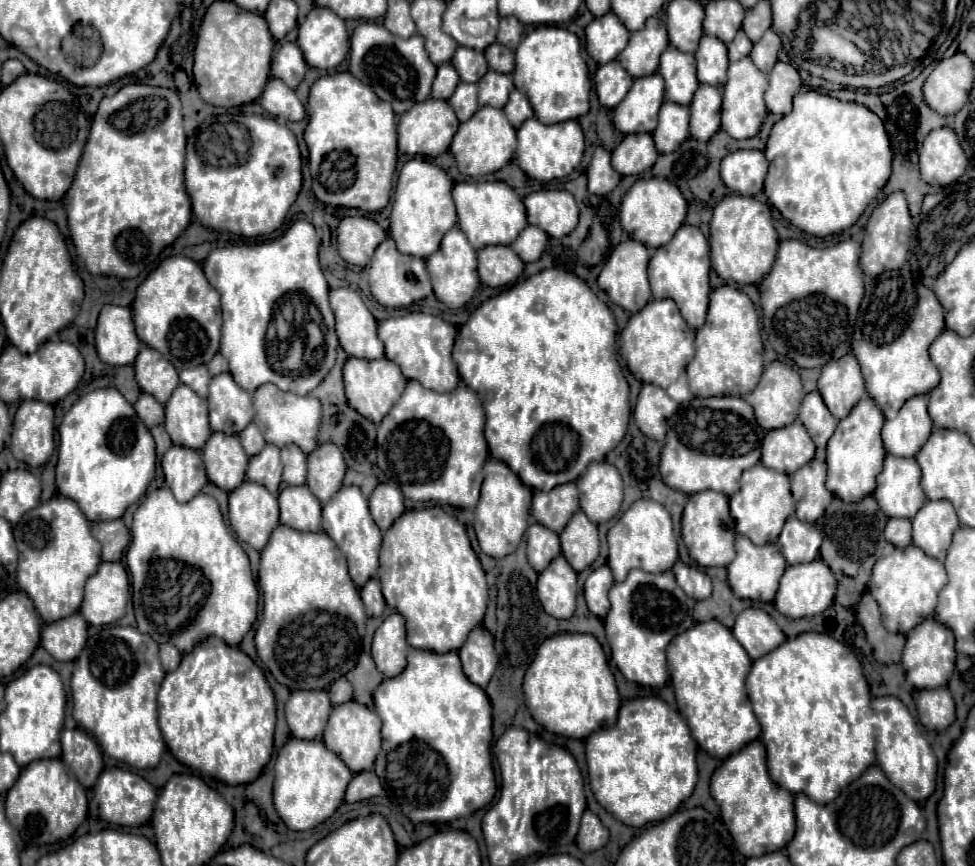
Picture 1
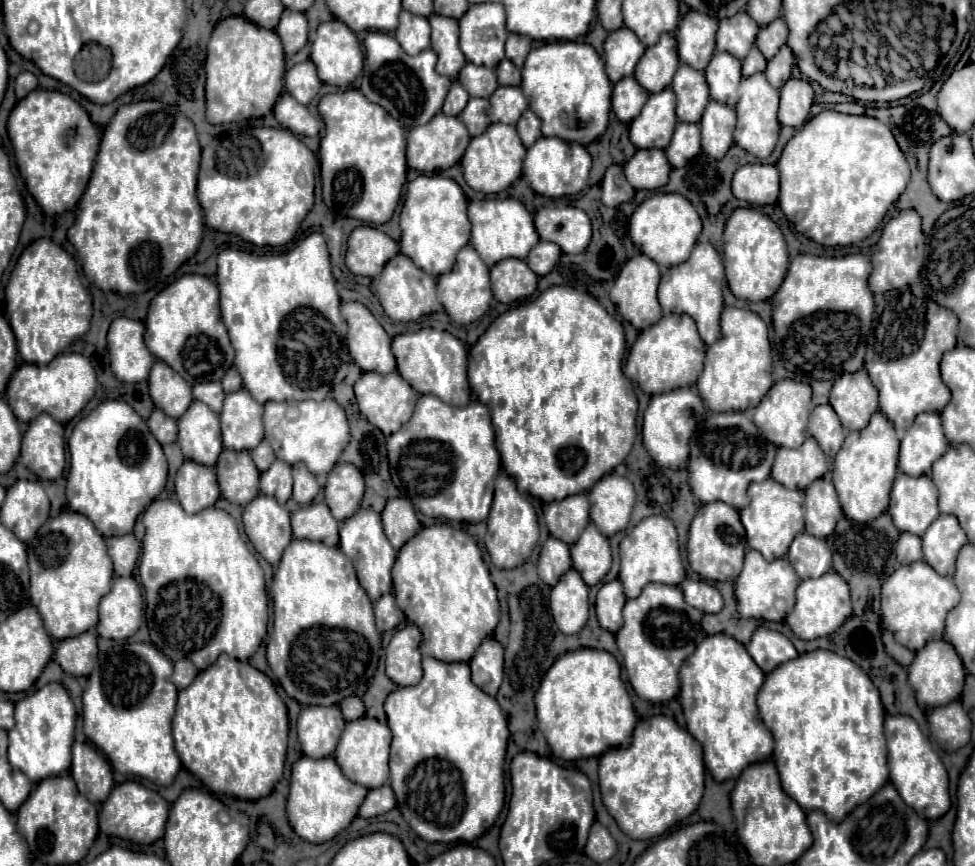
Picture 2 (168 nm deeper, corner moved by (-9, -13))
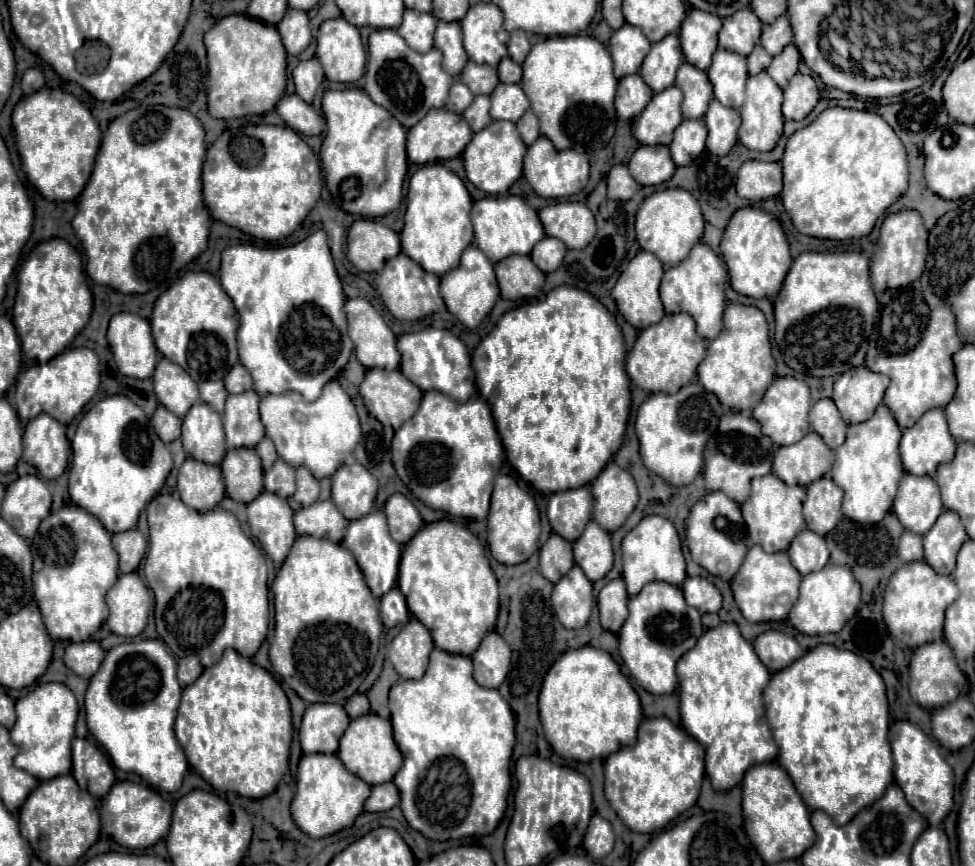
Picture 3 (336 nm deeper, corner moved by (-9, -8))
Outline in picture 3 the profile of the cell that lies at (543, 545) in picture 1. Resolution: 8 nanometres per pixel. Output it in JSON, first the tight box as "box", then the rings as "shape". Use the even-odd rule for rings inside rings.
{"box":[540,533,574,583],"shape":[[[552,533],[540,549],[540,571],[542,571],[542,575],[548,581],[556,583],[562,575],[566,575],[570,571],[572,565],[574,565],[572,545],[564,537]]]}

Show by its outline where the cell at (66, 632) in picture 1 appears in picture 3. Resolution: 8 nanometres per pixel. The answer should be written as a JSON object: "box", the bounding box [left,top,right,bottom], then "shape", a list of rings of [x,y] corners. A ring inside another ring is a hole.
{"box":[64,641,104,679],"shape":[[[98,641],[70,643],[64,651],[66,667],[84,679],[90,679],[98,671],[102,659],[104,659],[104,649],[100,647]]]}

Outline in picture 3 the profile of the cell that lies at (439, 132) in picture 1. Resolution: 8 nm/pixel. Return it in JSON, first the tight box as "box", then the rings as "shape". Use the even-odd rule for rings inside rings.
{"box":[406,109,472,165],"shape":[[[430,109],[430,113],[426,113],[426,117],[408,131],[408,145],[406,145],[408,161],[426,165],[426,163],[454,159],[462,155],[470,139],[472,139],[472,129],[466,125],[462,115],[452,113],[448,109]]]}

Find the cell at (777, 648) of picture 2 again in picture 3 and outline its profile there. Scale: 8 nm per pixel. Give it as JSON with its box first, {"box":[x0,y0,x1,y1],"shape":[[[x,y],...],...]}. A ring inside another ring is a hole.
{"box":[754,629,804,673],"shape":[[[776,629],[758,635],[754,639],[754,651],[758,653],[760,661],[770,669],[770,673],[788,667],[794,659],[802,657],[804,653],[794,637],[788,637],[786,633]]]}

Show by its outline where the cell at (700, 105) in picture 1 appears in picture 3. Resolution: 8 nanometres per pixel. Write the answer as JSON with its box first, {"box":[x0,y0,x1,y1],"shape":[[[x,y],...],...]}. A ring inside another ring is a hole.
{"box":[706,101,740,155],"shape":[[[712,101],[706,115],[708,127],[706,149],[714,155],[726,155],[736,143],[736,131],[740,125],[740,113],[732,107],[724,107],[720,101]]]}

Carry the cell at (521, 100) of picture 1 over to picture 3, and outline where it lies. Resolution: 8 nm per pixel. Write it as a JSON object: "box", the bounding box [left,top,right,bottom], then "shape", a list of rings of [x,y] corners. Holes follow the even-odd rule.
{"box":[516,109,540,145],"shape":[[[528,109],[522,119],[516,123],[520,135],[522,135],[522,141],[526,145],[532,145],[538,137],[540,137],[540,123],[538,123],[538,117]]]}

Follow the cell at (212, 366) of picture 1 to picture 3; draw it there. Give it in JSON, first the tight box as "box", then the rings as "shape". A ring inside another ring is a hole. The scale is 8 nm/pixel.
{"box":[224,365,252,393],"shape":[[[234,365],[234,369],[230,369],[230,373],[224,377],[224,385],[228,389],[228,393],[242,393],[252,389],[252,377],[246,371],[244,365]]]}

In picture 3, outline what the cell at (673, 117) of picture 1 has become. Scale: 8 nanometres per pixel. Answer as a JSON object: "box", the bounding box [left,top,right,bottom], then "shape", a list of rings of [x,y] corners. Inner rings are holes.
{"box":[670,119,706,165],"shape":[[[684,119],[674,131],[674,141],[670,143],[670,153],[676,165],[688,165],[694,161],[706,143],[706,123],[702,119]]]}

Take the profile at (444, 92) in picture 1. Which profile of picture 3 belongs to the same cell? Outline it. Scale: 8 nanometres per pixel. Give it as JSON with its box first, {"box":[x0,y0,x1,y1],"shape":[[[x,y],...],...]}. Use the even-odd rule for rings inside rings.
{"box":[444,81,474,113],"shape":[[[456,81],[450,89],[450,95],[448,95],[448,101],[444,107],[454,113],[462,113],[470,105],[472,99],[474,99],[474,95],[470,93],[470,89],[462,81]]]}

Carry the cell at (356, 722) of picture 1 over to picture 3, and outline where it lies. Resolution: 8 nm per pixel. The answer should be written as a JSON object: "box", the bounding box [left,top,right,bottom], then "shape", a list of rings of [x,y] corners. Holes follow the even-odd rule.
{"box":[338,713,402,785],"shape":[[[366,713],[350,721],[346,733],[342,735],[338,757],[350,773],[354,773],[356,777],[362,777],[368,785],[380,785],[380,783],[392,781],[394,773],[402,765],[402,753],[394,743],[392,725],[388,719],[382,719],[376,713]]]}

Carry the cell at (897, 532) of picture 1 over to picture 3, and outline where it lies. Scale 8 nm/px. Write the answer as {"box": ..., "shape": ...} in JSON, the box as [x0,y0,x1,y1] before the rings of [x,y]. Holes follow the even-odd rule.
{"box":[898,531,922,563],"shape":[[[904,531],[900,537],[900,545],[898,545],[898,557],[904,563],[920,561],[922,559],[922,535]]]}

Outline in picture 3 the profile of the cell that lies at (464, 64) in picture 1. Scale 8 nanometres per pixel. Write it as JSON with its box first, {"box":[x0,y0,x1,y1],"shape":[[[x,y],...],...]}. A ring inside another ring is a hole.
{"box":[460,61,500,95],"shape":[[[474,61],[466,63],[466,69],[460,73],[460,81],[474,93],[474,95],[490,95],[494,87],[500,83],[498,71],[490,65],[478,65]]]}

